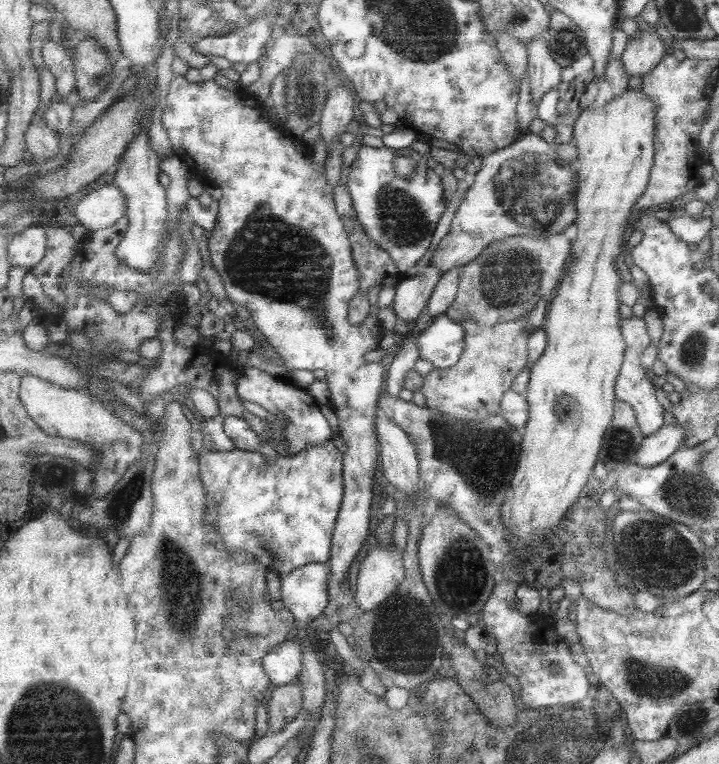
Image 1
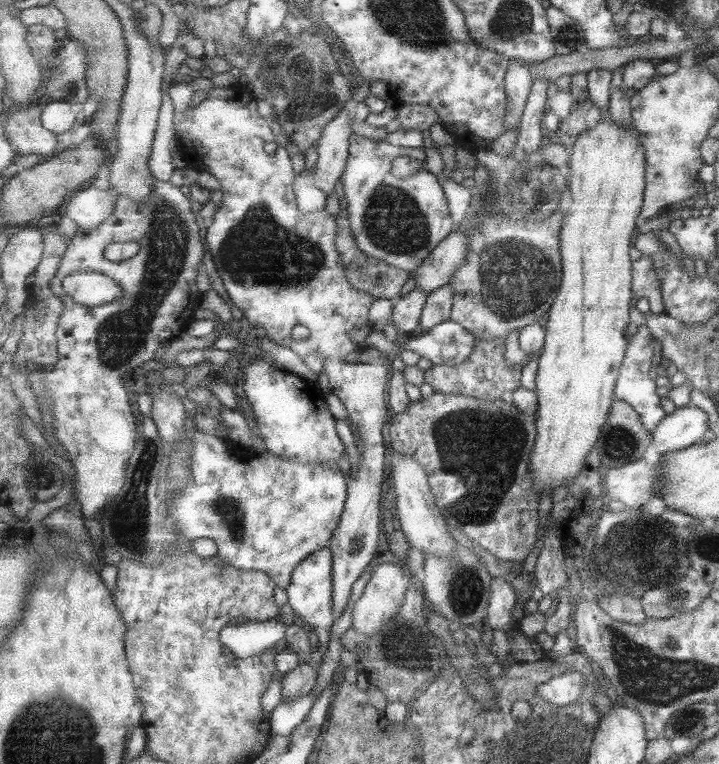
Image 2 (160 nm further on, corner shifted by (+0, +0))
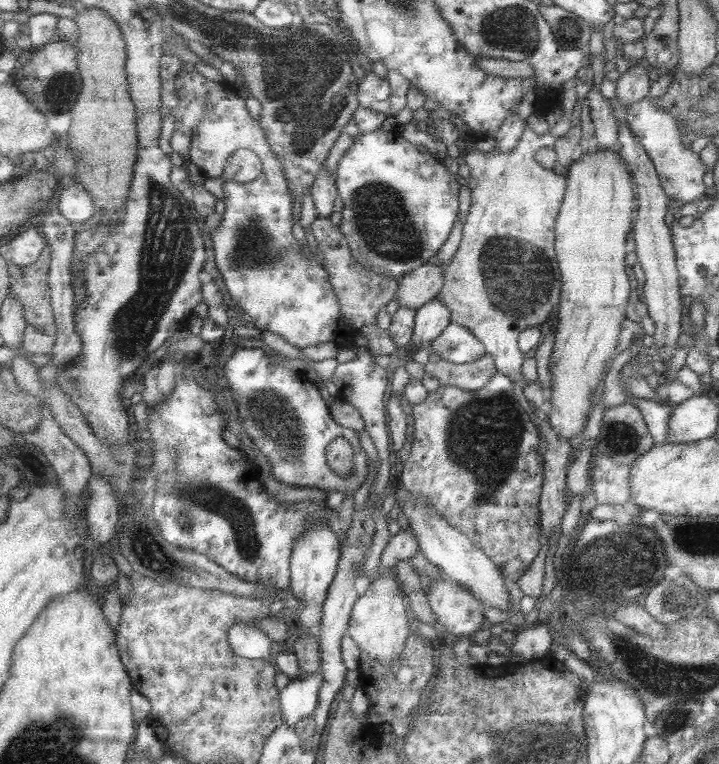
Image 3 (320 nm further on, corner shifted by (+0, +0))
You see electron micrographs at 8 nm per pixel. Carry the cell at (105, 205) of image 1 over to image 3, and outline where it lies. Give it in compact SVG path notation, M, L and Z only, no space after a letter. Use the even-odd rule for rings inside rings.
M80 182L72 183L60 192L58 207L65 218L77 225L92 220L96 214L93 197Z

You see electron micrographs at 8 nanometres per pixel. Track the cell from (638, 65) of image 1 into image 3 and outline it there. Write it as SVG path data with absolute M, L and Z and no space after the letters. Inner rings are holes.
M632 64L616 82L616 96L620 104L626 108L630 104L641 102L649 96L651 78L649 78L650 67L645 64Z

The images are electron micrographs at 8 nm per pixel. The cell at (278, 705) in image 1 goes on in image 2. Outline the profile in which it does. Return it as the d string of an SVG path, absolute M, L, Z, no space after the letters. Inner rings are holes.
M301 662L301 664L287 673L282 678L282 701L292 701L305 696L315 688L318 683L318 666L313 662Z

